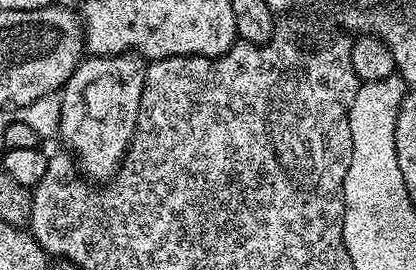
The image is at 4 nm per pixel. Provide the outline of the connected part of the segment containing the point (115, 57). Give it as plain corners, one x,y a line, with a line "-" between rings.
131,52
88,56
76,65
59,91
58,134
61,139
64,137
65,144
69,146
67,149
85,179
103,184
111,179
123,162
138,124
145,69
145,59

